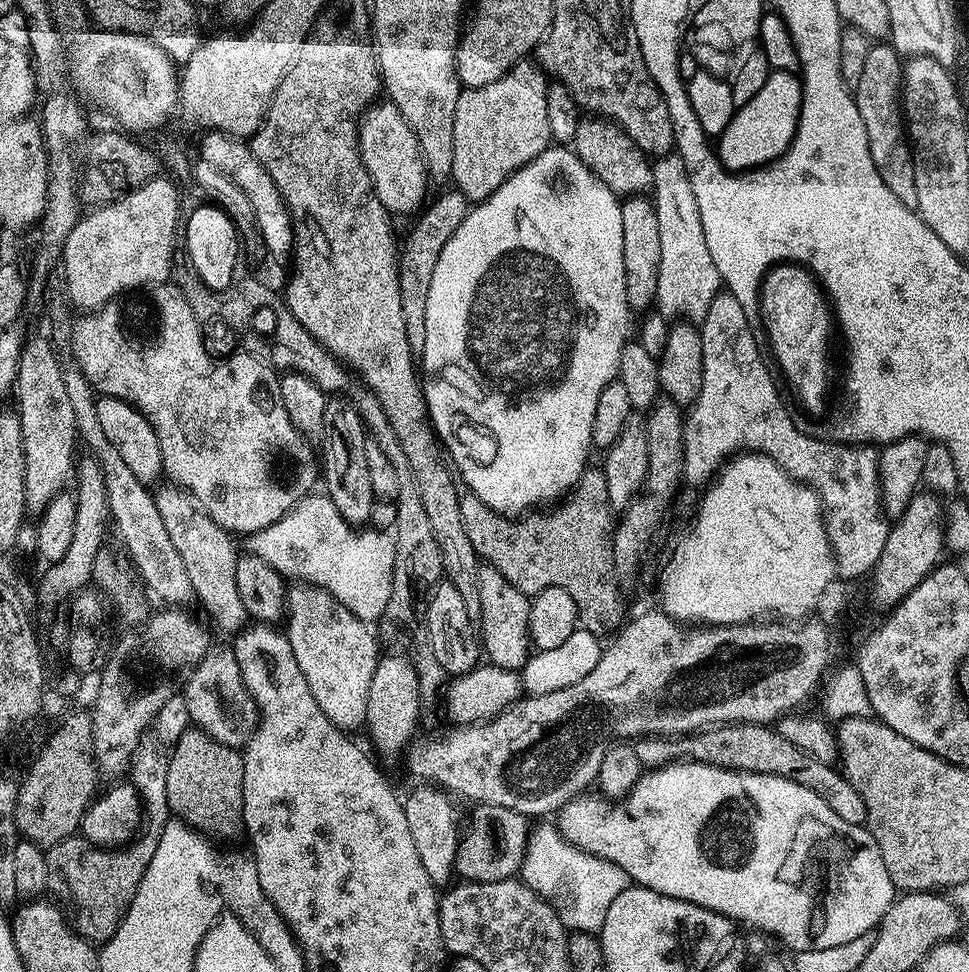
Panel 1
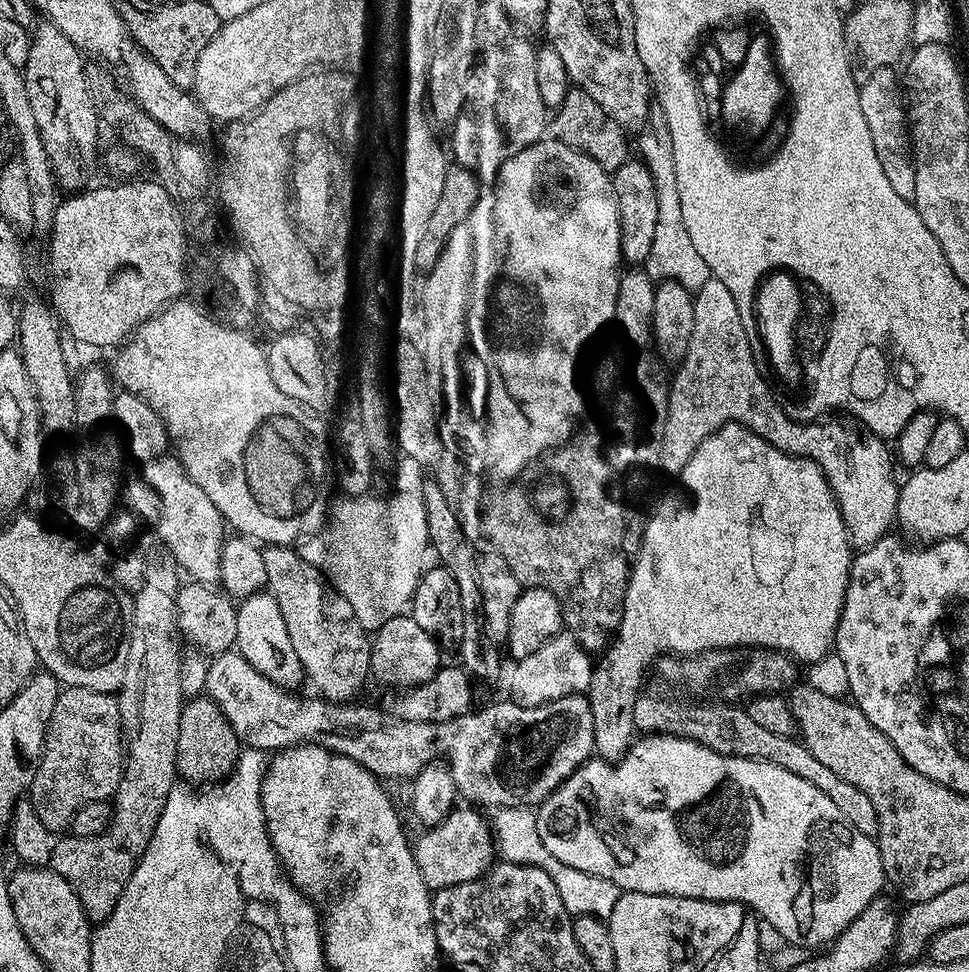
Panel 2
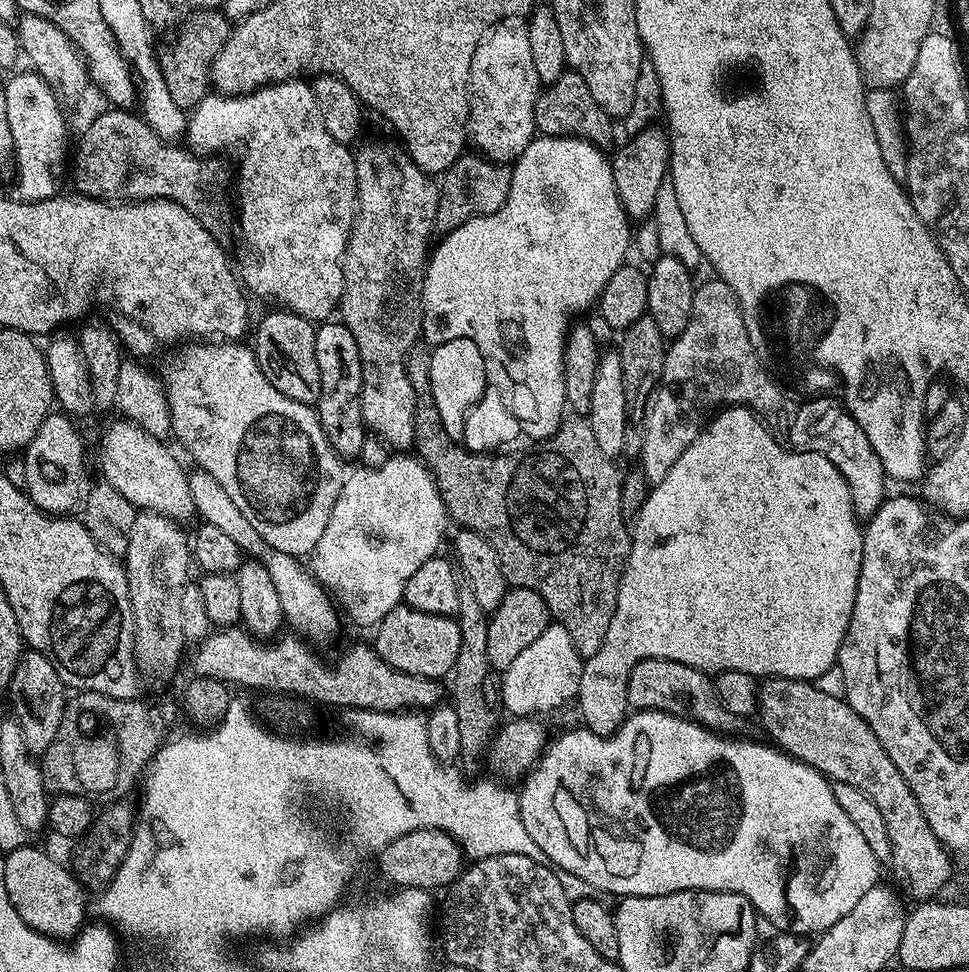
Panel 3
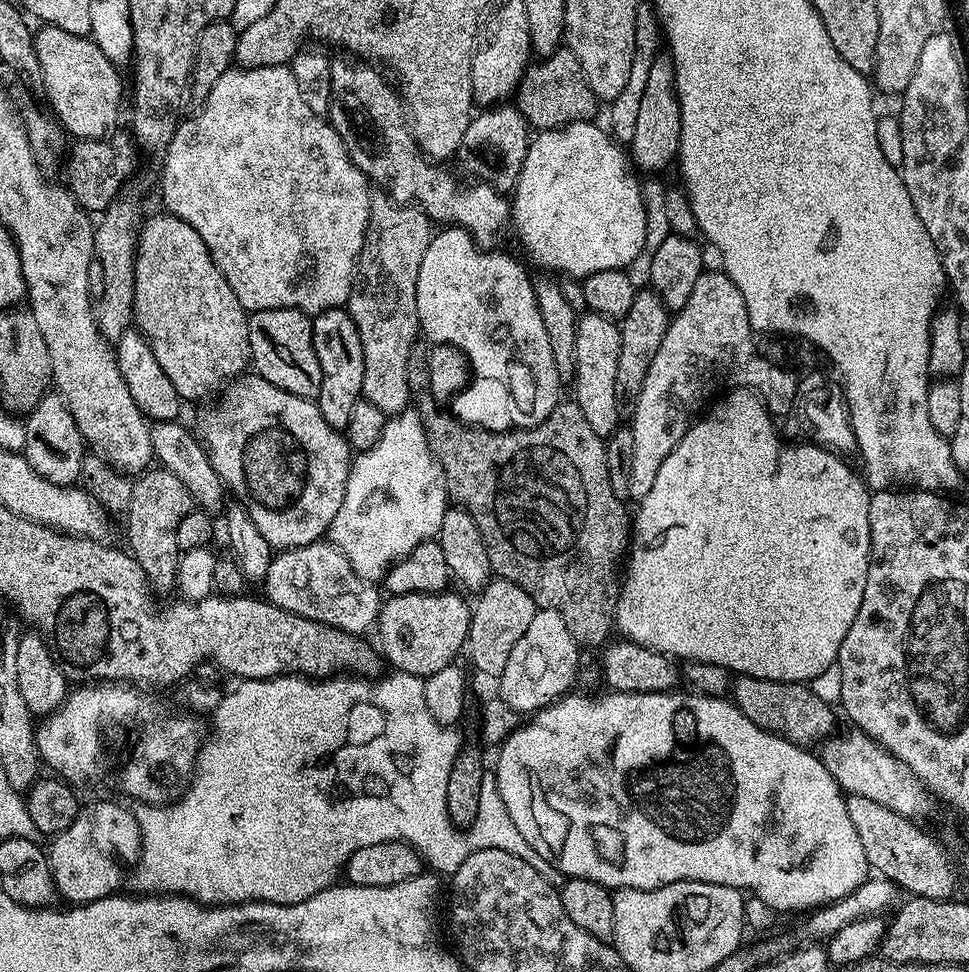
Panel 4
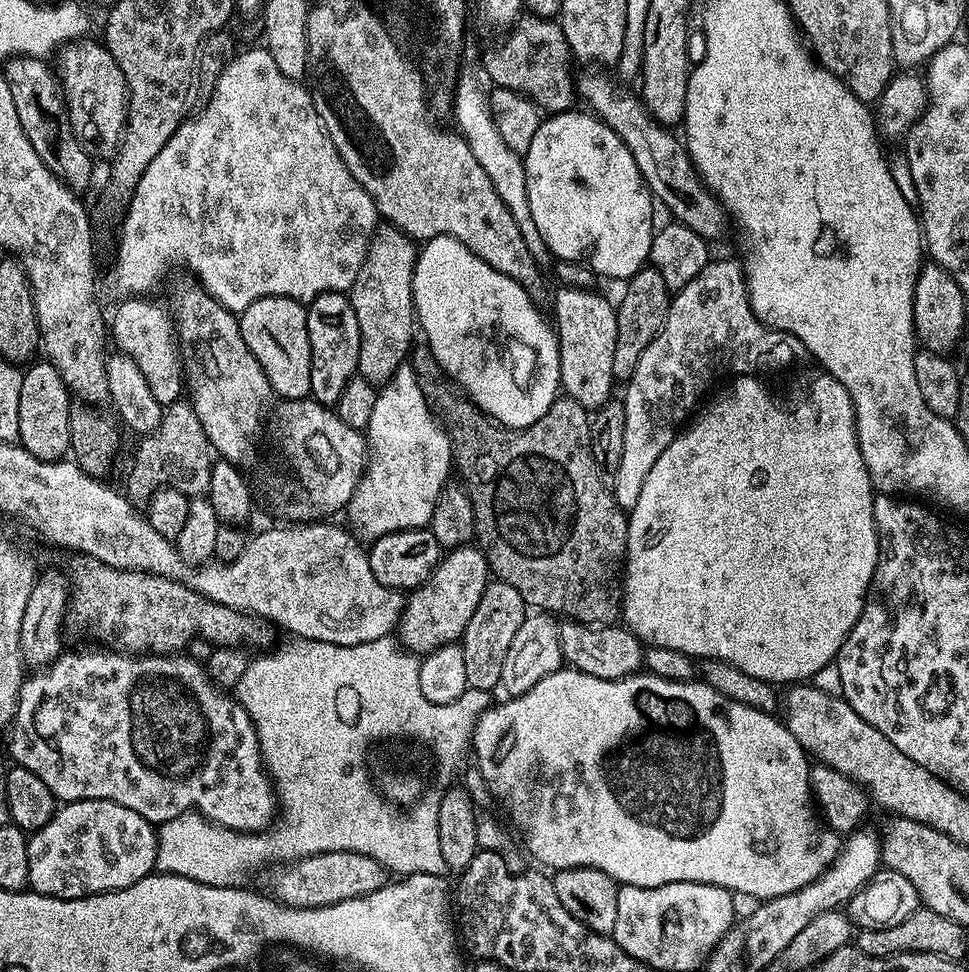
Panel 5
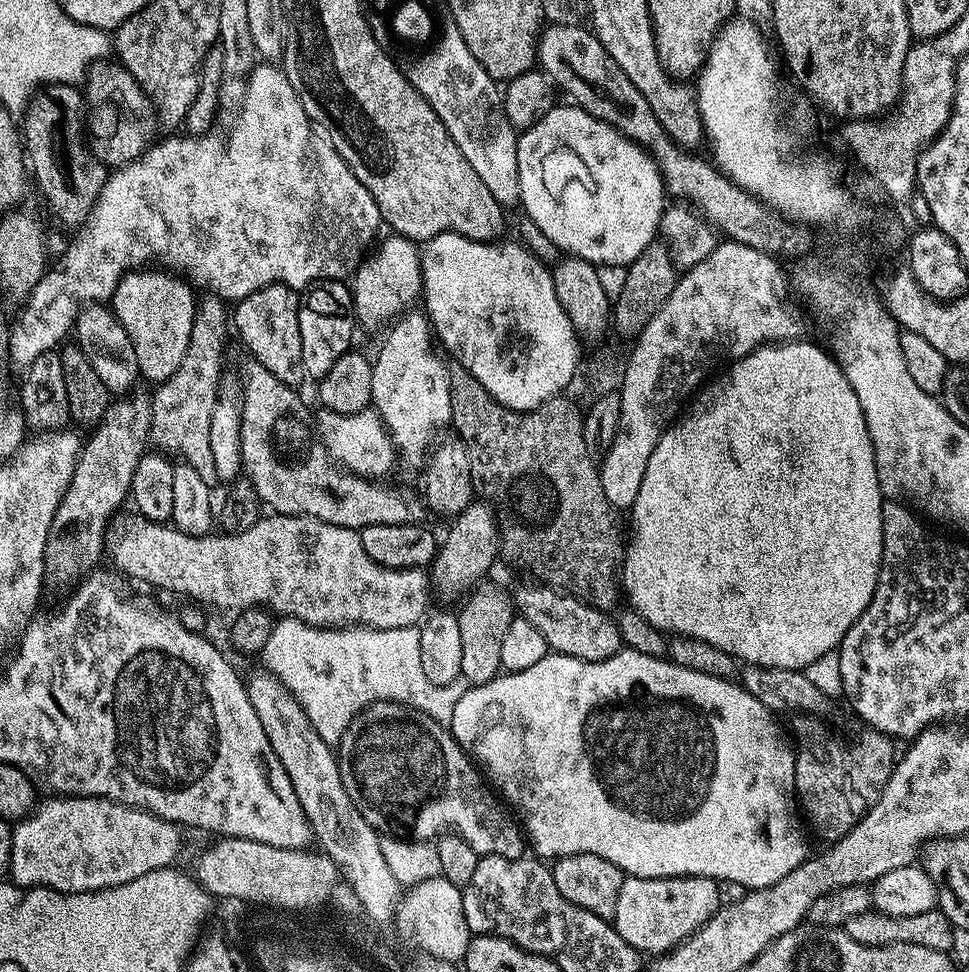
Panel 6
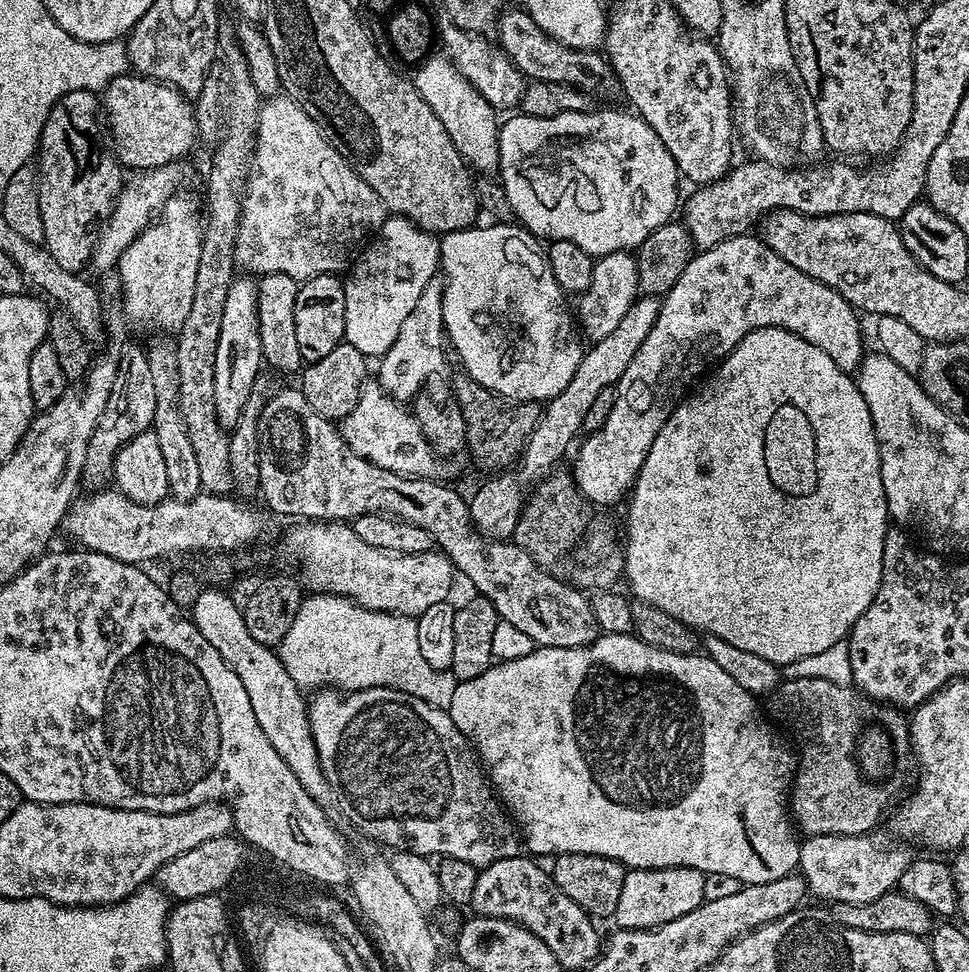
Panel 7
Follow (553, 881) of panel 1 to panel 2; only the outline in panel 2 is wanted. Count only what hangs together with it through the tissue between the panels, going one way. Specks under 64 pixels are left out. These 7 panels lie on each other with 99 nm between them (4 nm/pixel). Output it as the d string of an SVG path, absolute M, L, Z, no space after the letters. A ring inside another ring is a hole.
M497 808L491 813L490 823L496 850L501 861L510 864L529 864L538 866L550 874L554 886L558 886L558 895L562 897L562 906L566 906L569 916L596 916L607 920L618 906L621 889L606 878L598 878L594 874L586 874L582 870L574 870L574 866L566 866L566 862L558 862L546 846L542 846L542 838L538 838L538 822L536 813L531 808Z

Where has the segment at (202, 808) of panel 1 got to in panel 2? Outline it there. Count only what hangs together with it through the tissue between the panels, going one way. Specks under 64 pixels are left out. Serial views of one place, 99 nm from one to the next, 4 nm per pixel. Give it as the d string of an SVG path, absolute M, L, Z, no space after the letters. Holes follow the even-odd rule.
M202 695L187 699L180 711L175 752L177 775L183 781L212 784L232 774L240 753L240 743L217 704L207 695Z

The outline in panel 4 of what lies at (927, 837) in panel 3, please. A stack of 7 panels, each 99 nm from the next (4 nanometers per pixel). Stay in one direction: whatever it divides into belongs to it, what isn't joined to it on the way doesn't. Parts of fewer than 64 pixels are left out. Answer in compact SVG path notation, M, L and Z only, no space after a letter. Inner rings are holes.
M737 675L731 681L730 696L742 714L754 722L754 726L786 738L791 744L816 746L837 731L833 705L822 702L807 683L791 684Z

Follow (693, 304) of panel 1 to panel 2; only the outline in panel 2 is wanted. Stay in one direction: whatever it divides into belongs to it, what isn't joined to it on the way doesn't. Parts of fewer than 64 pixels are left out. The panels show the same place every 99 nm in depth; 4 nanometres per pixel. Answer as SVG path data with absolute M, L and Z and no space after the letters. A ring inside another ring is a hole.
M659 110L653 111L650 123L639 136L639 159L650 170L654 178L654 190L658 190L658 231L654 234L654 246L646 261L646 271L653 278L678 282L695 294L710 279L710 273L702 254L698 254L694 242L690 242L690 230L686 230L686 222L682 218L682 198L678 192L678 174L674 168L674 142L670 138L664 115Z

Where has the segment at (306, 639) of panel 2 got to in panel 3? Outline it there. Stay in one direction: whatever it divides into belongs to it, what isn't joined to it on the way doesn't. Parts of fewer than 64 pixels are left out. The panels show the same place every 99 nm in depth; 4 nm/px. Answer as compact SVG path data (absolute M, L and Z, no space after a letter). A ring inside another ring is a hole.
M192 470L187 473L190 484L190 498L194 498L196 507L196 516L201 521L216 529L222 530L223 533L236 542L240 551L251 559L258 559L266 566L270 573L270 578L274 581L274 588L278 593L279 602L282 605L285 623L295 633L304 635L309 639L330 638L338 630L338 613L335 603L328 601L329 593L324 586L312 575L311 571L297 557L284 554L280 550L270 546L246 518L242 518L242 510L234 506L234 502L222 490L222 486L209 472Z

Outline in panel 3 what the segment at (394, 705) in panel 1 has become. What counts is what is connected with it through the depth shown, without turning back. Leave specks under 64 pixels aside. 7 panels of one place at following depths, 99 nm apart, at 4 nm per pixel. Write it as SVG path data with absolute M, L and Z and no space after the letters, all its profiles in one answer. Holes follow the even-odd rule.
M407 606L396 607L375 625L374 647L390 667L406 674L431 678L447 677L456 667L458 646L462 646L460 623L450 616L426 614Z

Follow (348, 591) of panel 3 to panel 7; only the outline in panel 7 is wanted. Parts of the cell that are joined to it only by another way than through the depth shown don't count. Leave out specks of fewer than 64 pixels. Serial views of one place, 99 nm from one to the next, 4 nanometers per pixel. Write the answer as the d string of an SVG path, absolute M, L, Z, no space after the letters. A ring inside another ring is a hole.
M432 279L418 297L414 310L410 311L403 322L398 336L394 339L383 356L379 357L380 384L388 395L401 402L415 400L420 389L425 387L444 368L444 348L446 352L446 333L442 318L442 298L444 297L444 281Z

